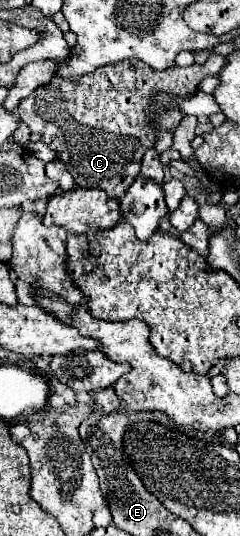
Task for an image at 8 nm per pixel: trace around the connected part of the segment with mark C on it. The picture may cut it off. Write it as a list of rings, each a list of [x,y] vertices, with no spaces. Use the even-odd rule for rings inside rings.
[[[210,55],[204,65],[190,65],[190,67],[172,67],[166,71],[156,71],[148,67],[146,63],[138,59],[124,59],[114,65],[98,67],[94,73],[84,75],[80,79],[62,79],[60,75],[54,75],[50,83],[40,85],[36,91],[32,91],[30,97],[22,99],[18,105],[18,115],[20,119],[28,125],[32,133],[40,133],[42,141],[56,153],[56,159],[66,165],[66,171],[74,177],[78,187],[94,187],[106,191],[110,199],[120,199],[126,189],[134,183],[136,175],[140,173],[140,161],[146,149],[150,149],[156,143],[158,131],[168,131],[174,133],[178,123],[182,121],[184,113],[178,109],[178,103],[170,101],[164,107],[164,115],[154,123],[148,117],[148,109],[154,103],[156,93],[170,93],[174,99],[190,97],[192,91],[198,87],[198,83],[204,77],[218,75],[224,65],[222,55]]]

